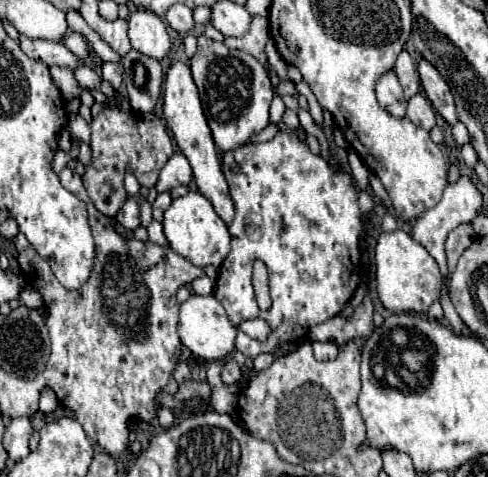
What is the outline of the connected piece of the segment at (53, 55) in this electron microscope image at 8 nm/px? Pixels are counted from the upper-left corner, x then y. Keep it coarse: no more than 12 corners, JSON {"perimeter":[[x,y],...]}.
{"perimeter":[[21,37],[21,49],[31,59],[53,65],[79,67],[61,41]]}

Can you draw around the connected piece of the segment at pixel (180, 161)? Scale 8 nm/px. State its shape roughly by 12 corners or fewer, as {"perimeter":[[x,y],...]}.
{"perimeter":[[175,153],[159,175],[157,191],[189,185],[193,171]]}

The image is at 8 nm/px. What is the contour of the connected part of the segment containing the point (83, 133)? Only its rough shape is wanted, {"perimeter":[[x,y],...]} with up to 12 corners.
{"perimeter":[[81,115],[69,119],[73,139],[89,143],[89,123]]}

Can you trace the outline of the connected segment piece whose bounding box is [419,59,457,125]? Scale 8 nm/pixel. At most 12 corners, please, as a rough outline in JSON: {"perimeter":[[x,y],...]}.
{"perimeter":[[425,59],[419,75],[437,113],[457,123],[455,101],[439,71]]}

